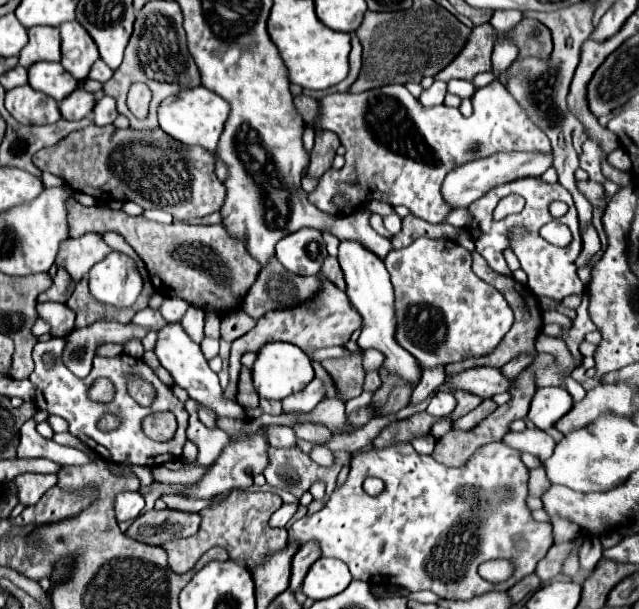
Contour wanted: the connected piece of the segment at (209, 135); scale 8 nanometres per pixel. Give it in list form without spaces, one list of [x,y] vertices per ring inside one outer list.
[[[199,86],[199,88],[183,90],[175,98],[171,96],[167,100],[163,100],[159,106],[159,126],[171,138],[175,138],[187,146],[201,146],[207,152],[211,152],[215,156],[215,174],[223,182],[223,180],[227,180],[227,166],[223,164],[223,160],[217,158],[217,142],[219,142],[223,126],[229,118],[229,112],[231,112],[229,102],[225,102],[219,94],[207,90],[205,86]]]

